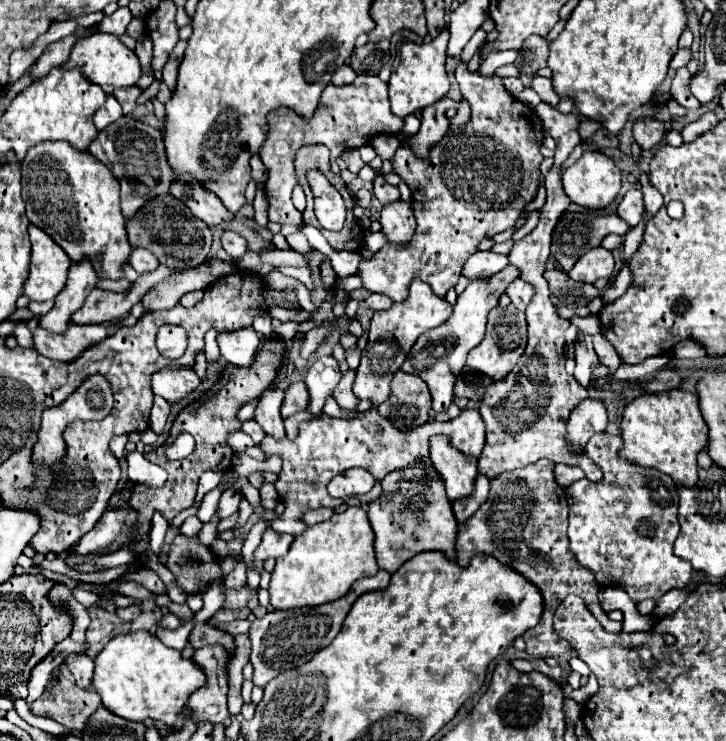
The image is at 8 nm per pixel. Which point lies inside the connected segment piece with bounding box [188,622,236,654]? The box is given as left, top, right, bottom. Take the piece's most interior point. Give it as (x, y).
(202, 634)

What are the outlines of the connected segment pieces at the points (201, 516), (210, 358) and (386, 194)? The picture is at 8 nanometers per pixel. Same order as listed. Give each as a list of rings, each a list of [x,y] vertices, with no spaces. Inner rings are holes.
[[[216,488],[216,490],[212,490],[212,492],[208,492],[208,494],[204,496],[204,500],[202,500],[202,504],[200,504],[198,512],[196,512],[196,518],[198,518],[202,524],[210,522],[210,518],[214,516],[214,512],[216,512],[216,502],[220,500],[220,494],[222,494],[222,492]]]
[[[215,328],[208,330],[204,336],[205,354],[207,362],[218,362],[221,359],[221,354],[216,341],[218,331]]]
[[[378,172],[378,178],[374,180],[374,196],[380,200],[382,206],[388,206],[388,204],[400,200],[400,192],[398,192],[398,188],[386,184],[386,180],[382,178],[380,172]]]

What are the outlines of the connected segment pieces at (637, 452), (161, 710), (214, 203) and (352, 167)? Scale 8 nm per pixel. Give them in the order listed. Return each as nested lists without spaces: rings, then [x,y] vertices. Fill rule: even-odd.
[[[684,390],[660,392],[654,396],[638,396],[622,416],[624,448],[620,456],[644,468],[656,468],[668,474],[678,486],[692,488],[698,482],[696,456],[708,444],[708,428],[700,414],[698,396]]]
[[[130,632],[130,634],[120,634],[114,636],[104,650],[94,658],[94,690],[100,694],[102,704],[116,716],[132,722],[144,722],[146,718],[152,720],[164,720],[166,724],[174,724],[178,712],[186,706],[190,694],[200,688],[206,680],[202,676],[202,670],[196,668],[192,660],[186,660],[180,656],[178,650],[164,646],[156,636],[150,632]]]
[[[174,182],[170,186],[170,194],[182,200],[194,212],[194,216],[204,220],[208,226],[220,226],[222,222],[230,222],[234,218],[234,214],[228,212],[224,204],[220,204],[218,196],[206,192],[200,184]]]
[[[348,150],[348,152],[344,154],[344,160],[346,160],[348,170],[350,170],[350,172],[354,172],[354,174],[358,174],[358,172],[360,172],[360,168],[364,166],[364,162],[362,162],[362,158],[360,158],[358,150]]]

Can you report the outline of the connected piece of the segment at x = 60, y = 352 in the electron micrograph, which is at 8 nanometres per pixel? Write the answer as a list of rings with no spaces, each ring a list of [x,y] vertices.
[[[70,324],[68,332],[58,336],[52,332],[46,332],[44,328],[34,328],[34,344],[36,350],[52,360],[58,362],[74,362],[86,348],[102,342],[108,336],[106,326],[78,326],[78,324]]]

